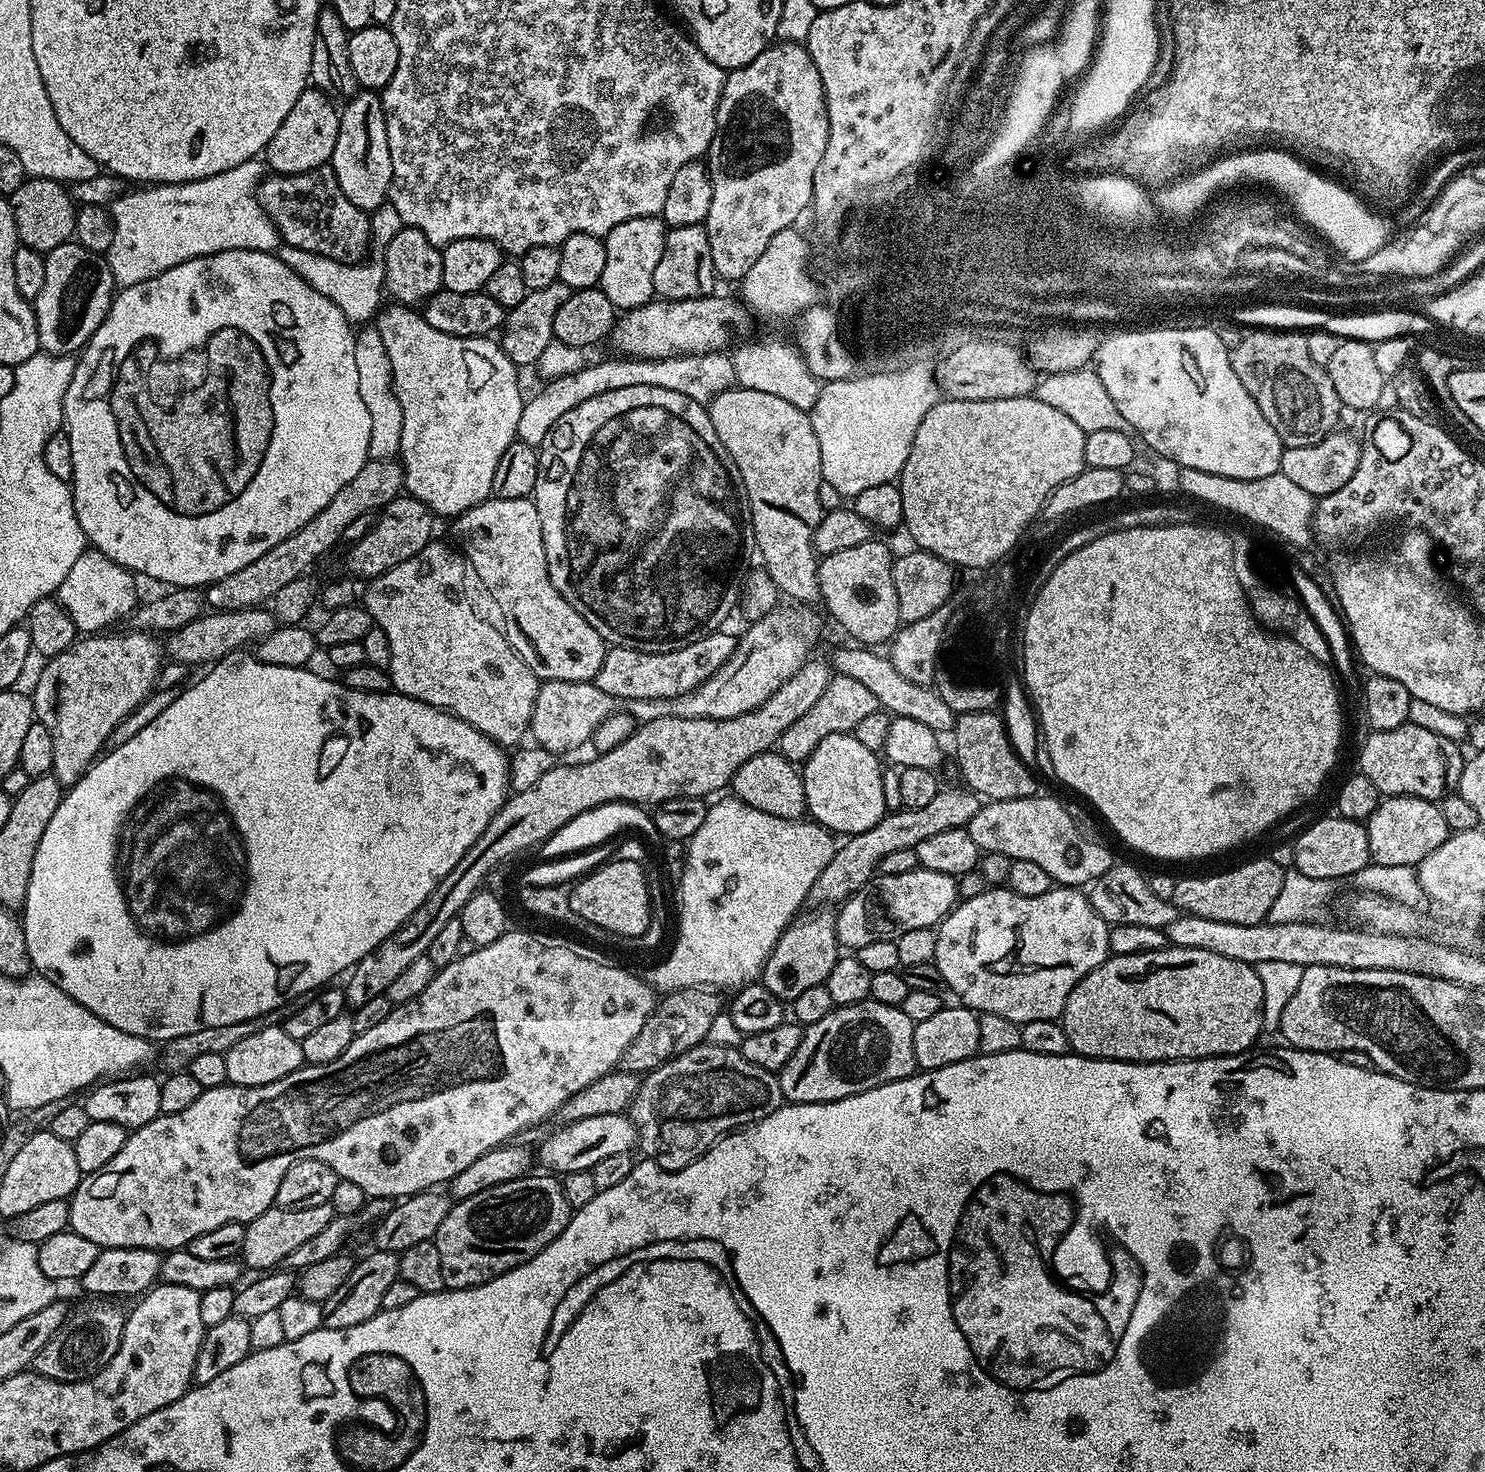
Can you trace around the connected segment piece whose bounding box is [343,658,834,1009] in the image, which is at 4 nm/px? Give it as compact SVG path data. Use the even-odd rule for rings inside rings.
M816 658L809 659L803 668L799 668L770 698L766 698L766 702L762 702L762 706L758 706L752 712L725 720L673 716L654 718L654 722L639 725L636 732L626 742L622 742L622 746L614 746L614 750L599 753L595 757L597 760L592 760L589 764L572 764L569 768L554 766L546 774L542 774L542 778L538 778L538 782L530 790L509 795L486 826L486 830L482 830L478 842L474 842L474 846L470 846L470 850L462 854L458 866L454 866L454 870L450 870L450 874L446 874L446 878L438 882L438 886L428 895L426 902L422 902L422 906L418 906L415 914L401 928L394 930L394 934L390 934L377 948L370 950L370 954L362 957L347 973L348 984L343 985L345 1001L355 1009L362 1006L362 1002L370 1002L370 998L385 995L390 982L394 982L394 978L398 978L398 974L402 974L402 970L406 970L406 966L414 962L414 958L427 953L430 942L434 942L442 926L459 917L462 906L466 906L466 902L475 892L481 891L483 884L480 883L503 860L508 860L511 856L526 851L527 848L535 849L583 811L593 810L604 803L620 801L641 806L649 806L648 804L659 806L674 798L687 796L708 798L711 792L720 792L723 788L725 791L731 785L734 774L738 766L742 766L742 762L754 758L760 752L769 751L779 741L780 735L790 726L794 726L794 722L798 722L798 718L802 718L802 714L806 714L806 710L810 710L810 706L814 706L818 698L822 698L822 690L826 690L833 675L833 669L827 663L824 665Z

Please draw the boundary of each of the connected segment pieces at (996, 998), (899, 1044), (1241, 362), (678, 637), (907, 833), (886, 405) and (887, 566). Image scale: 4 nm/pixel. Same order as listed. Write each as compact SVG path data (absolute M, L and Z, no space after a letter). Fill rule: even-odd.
M992 886L977 897L961 899L940 921L934 963L942 972L947 991L953 992L961 1005L977 1013L1002 1014L1002 1018L1010 1018L1019 1025L1035 1020L1059 1021L1070 990L1108 959L1109 927L1079 887L1053 886L1046 894L1038 894L1038 898L1022 898L1022 894L1014 894L1007 886Z
M865 1002L837 1007L830 1014L826 1014L822 1022L807 1025L804 1028L802 1042L798 1042L798 1050L790 1054L790 1062L786 1062L786 1066L780 1069L778 1075L782 1094L787 1103L825 1104L831 1100L862 1094L866 1090L874 1090L874 1086L882 1086L886 1082L898 1082L916 1071L912 1020L906 1018L906 1014L900 1007Z
M1252 330L1249 336L1231 345L1230 355L1234 374L1242 386L1258 402L1258 410L1274 426L1285 448L1314 446L1331 432L1337 431L1342 413L1334 382L1330 382L1327 367L1310 358L1307 335L1299 331Z
M626 386L623 390L610 390L606 394L598 394L586 402L566 410L566 414L562 414L562 418L558 418L555 426L548 431L548 436L544 439L543 444L539 445L538 455L540 465L538 466L538 482L536 483L534 499L538 518L542 518L542 542L546 546L548 577L554 586L554 590L558 590L558 594L562 594L562 598L566 598L566 602L570 602L570 606L574 606L574 610L578 610L578 614L582 614L582 618L586 618L586 622L590 622L590 626L594 626L594 630L598 630L598 634L604 639L605 645L617 648L633 648L639 652L673 652L682 646L690 646L690 642L698 642L709 636L710 633L719 632L725 627L724 619L731 614L732 610L734 612L738 604L738 581L742 576L741 570L739 572L740 551L744 548L744 536L746 540L746 512L742 507L740 471L730 458L726 446L722 446L722 438L718 438L717 432L714 431L714 422L710 422L708 410L704 404L686 398L686 394L678 394L678 390L662 390L658 386Z
M959 787L950 792L942 790L934 794L933 800L927 806L901 807L898 812L888 812L877 824L870 826L870 830L847 837L843 841L845 844L841 843L837 847L830 862L826 864L826 870L822 870L818 882L810 886L807 903L814 904L812 906L839 906L868 885L868 881L877 875L882 858L886 858L886 854L915 848L916 844L923 842L925 838L931 838L934 834L942 834L942 830L967 828L970 818L978 814L982 800L967 787Z
M908 366L905 370L870 374L867 378L855 376L823 385L810 411L811 424L822 454L821 477L848 500L855 499L871 486L893 483L904 469L918 426L929 410L939 403L941 396L935 371L924 366Z
M873 538L862 542L862 546L823 557L816 569L823 607L828 607L829 614L861 645L887 645L901 627L898 590L894 590L892 577L893 559L894 552L879 538Z

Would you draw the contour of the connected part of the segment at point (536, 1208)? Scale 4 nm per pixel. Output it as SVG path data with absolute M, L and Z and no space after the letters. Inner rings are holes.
M543 1175L519 1176L516 1180L502 1182L490 1190L482 1190L482 1194L474 1194L470 1198L456 1200L453 1203L434 1237L438 1254L442 1257L442 1278L445 1289L473 1288L490 1282L496 1276L534 1258L547 1244L554 1242L558 1234L562 1234L570 1219L570 1209L564 1197L564 1186L555 1175Z

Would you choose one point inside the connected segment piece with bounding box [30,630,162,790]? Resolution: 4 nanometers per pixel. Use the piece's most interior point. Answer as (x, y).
(81, 695)

